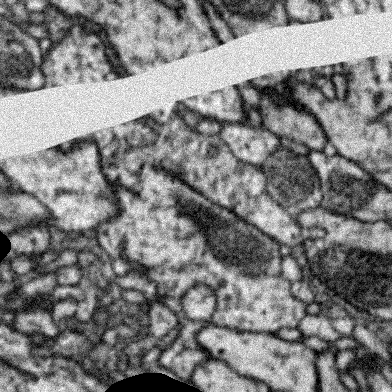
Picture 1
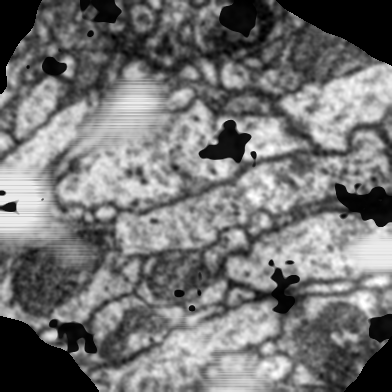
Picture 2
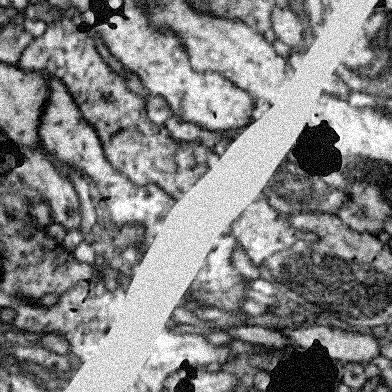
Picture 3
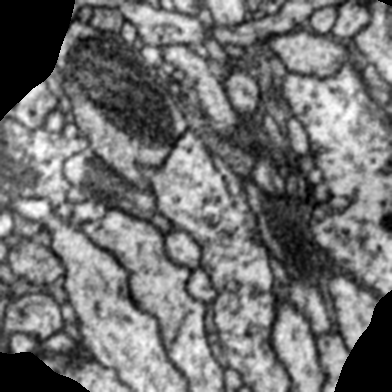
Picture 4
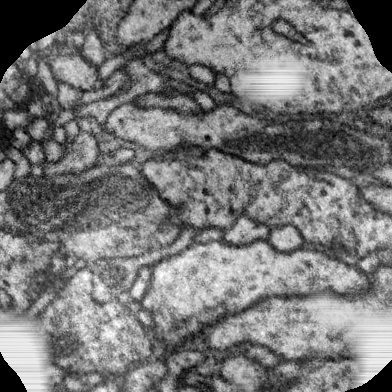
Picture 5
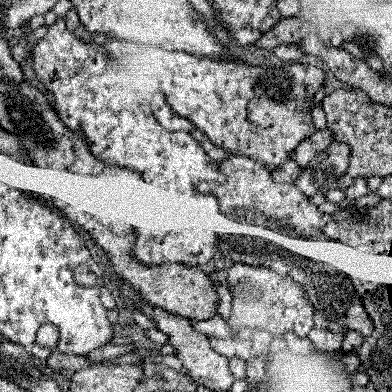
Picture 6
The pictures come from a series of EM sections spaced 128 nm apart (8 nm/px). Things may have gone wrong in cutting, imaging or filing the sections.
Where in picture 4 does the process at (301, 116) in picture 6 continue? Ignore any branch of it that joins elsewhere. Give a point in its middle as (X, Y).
(157, 285)

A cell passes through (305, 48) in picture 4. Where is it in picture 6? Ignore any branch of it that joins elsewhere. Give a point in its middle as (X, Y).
(104, 389)

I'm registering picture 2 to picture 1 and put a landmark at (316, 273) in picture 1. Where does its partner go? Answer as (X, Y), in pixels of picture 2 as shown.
(75, 247)

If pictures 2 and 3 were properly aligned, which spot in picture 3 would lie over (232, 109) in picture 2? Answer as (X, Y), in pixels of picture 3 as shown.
(89, 201)

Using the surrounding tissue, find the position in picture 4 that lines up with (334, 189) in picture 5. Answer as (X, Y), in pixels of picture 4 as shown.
(276, 309)

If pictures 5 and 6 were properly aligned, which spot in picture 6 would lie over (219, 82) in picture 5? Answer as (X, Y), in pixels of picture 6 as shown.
(108, 291)

